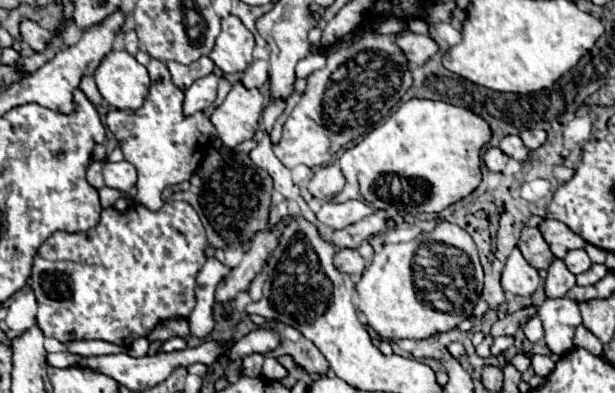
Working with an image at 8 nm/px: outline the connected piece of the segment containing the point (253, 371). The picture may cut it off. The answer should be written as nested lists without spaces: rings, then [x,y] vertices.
[[[249,355],[243,359],[241,367],[239,367],[239,373],[243,377],[259,377],[259,371],[263,367],[263,355]]]

